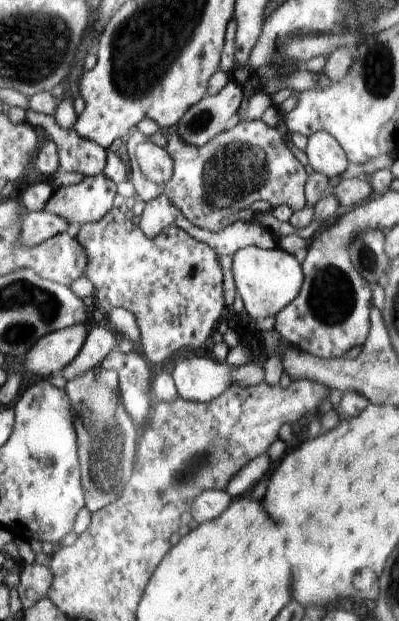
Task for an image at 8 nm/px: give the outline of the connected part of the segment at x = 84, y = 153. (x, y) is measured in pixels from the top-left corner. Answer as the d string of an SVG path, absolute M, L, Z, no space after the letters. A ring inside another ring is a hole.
M26 109L26 122L32 126L42 126L47 130L49 138L57 146L59 158L56 174L48 180L65 172L80 172L84 176L93 177L103 172L106 166L107 150L94 141L82 138L77 130L63 129L58 126L53 115L43 115Z

